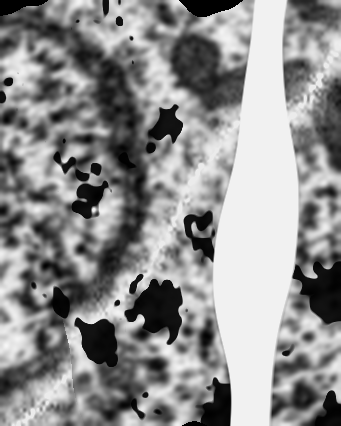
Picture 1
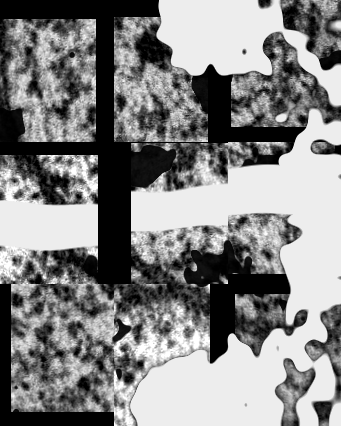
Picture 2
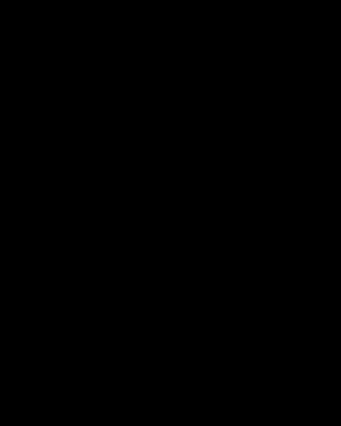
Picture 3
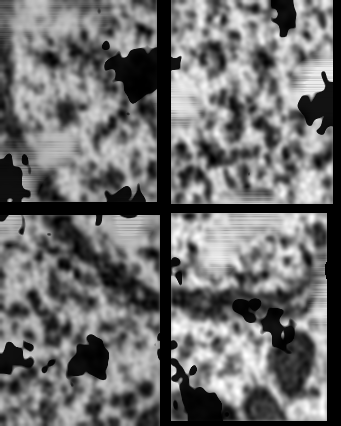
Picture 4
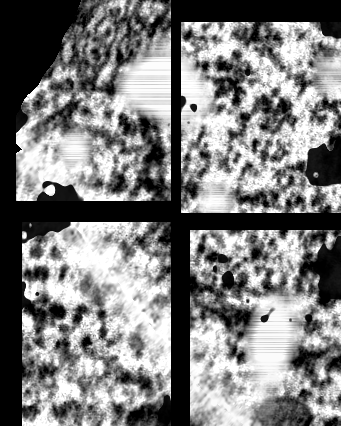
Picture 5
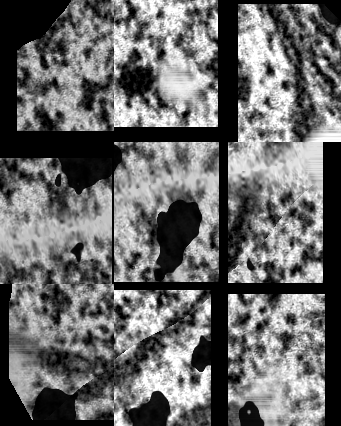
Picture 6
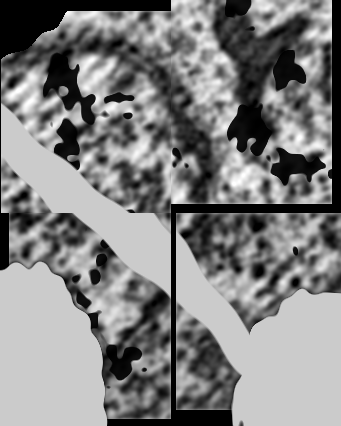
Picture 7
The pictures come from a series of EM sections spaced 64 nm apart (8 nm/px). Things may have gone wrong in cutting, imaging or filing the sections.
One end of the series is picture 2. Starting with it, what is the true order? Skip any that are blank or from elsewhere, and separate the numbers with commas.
2, 6, 4, 5, 1, 7

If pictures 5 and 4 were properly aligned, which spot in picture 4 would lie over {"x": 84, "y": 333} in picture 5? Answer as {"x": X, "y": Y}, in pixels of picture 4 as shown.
{"x": 58, "y": 381}

